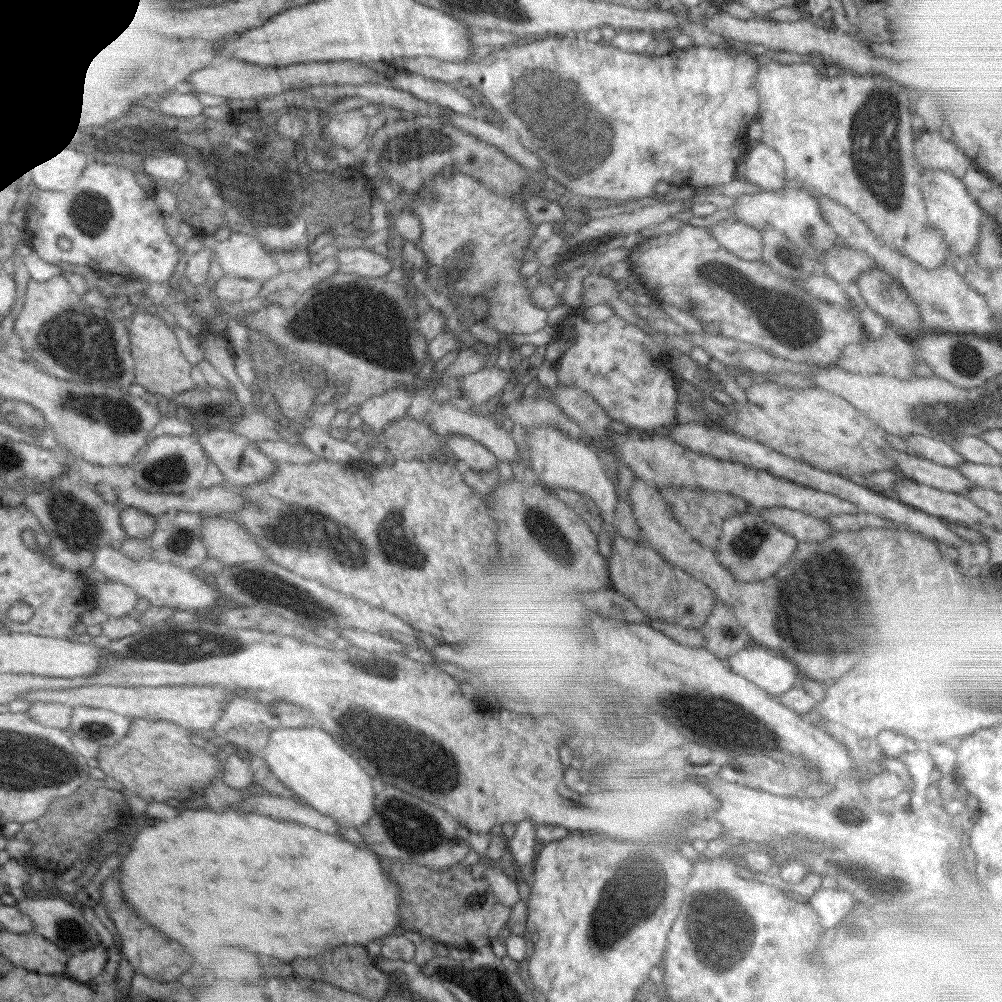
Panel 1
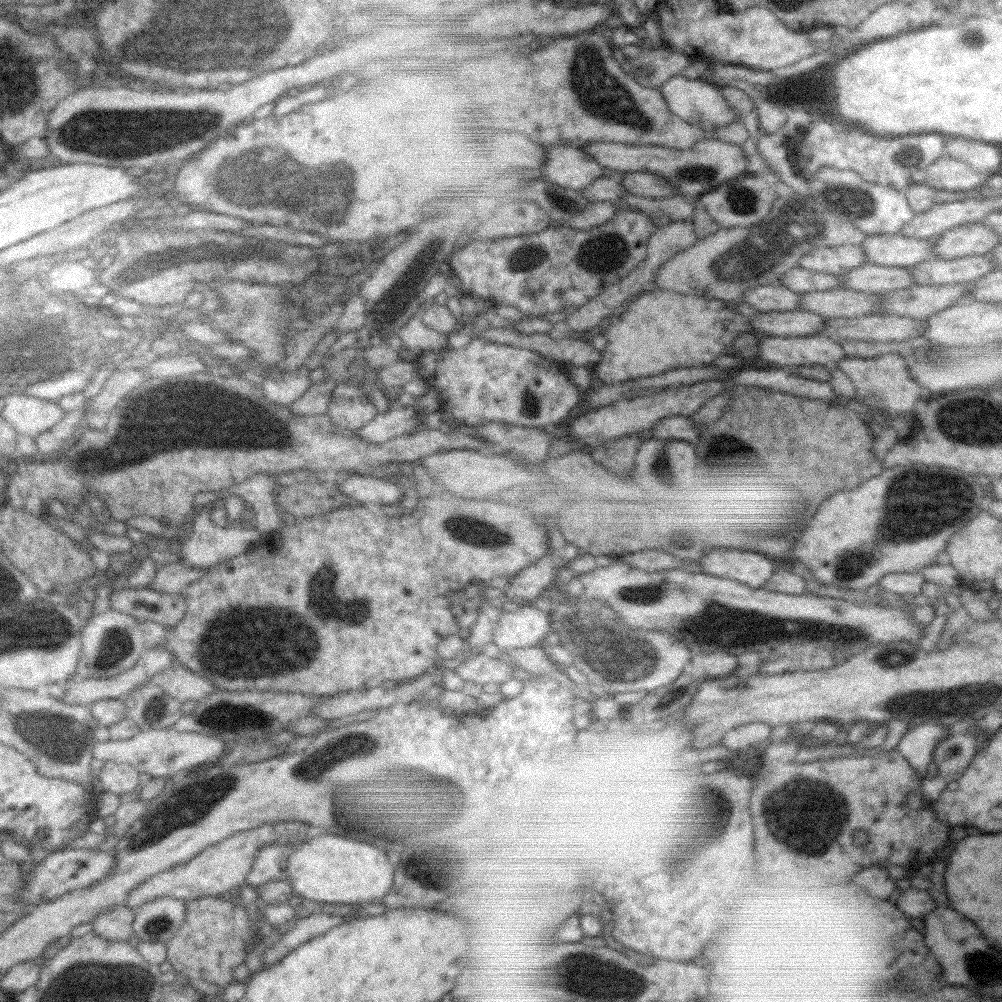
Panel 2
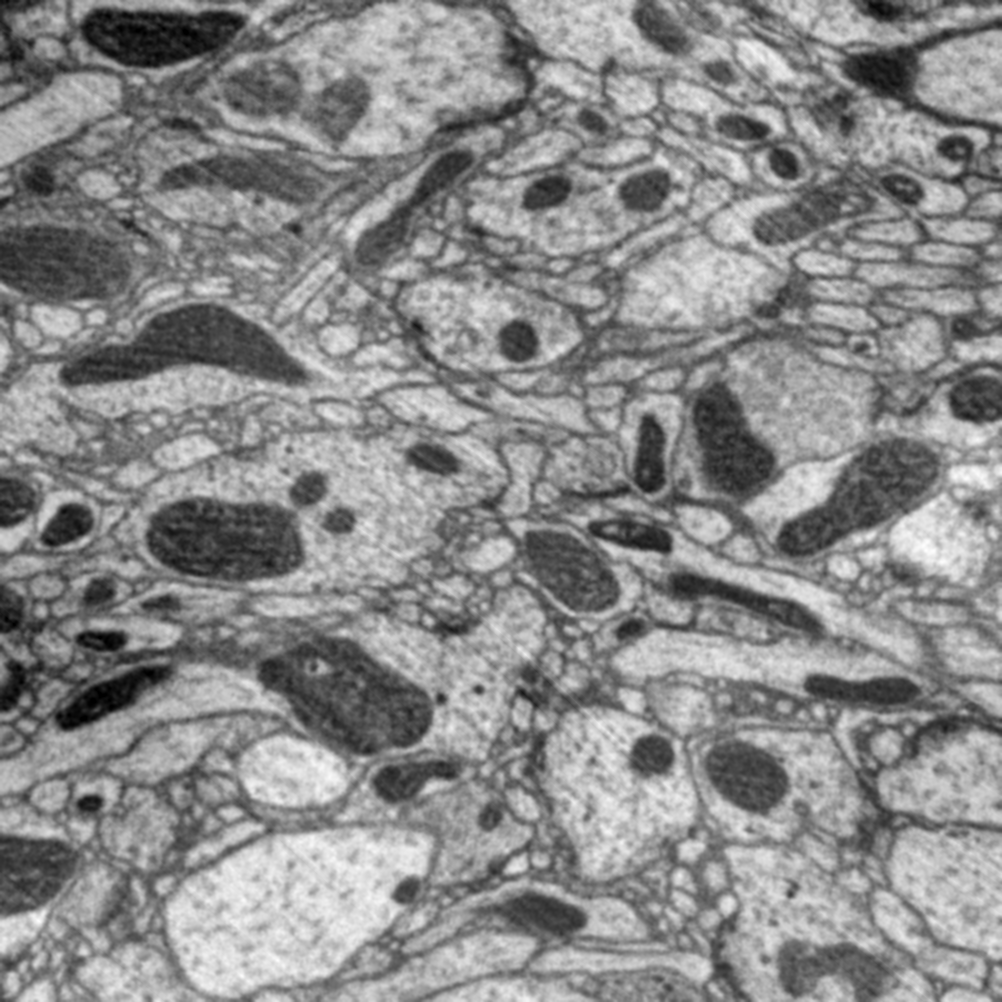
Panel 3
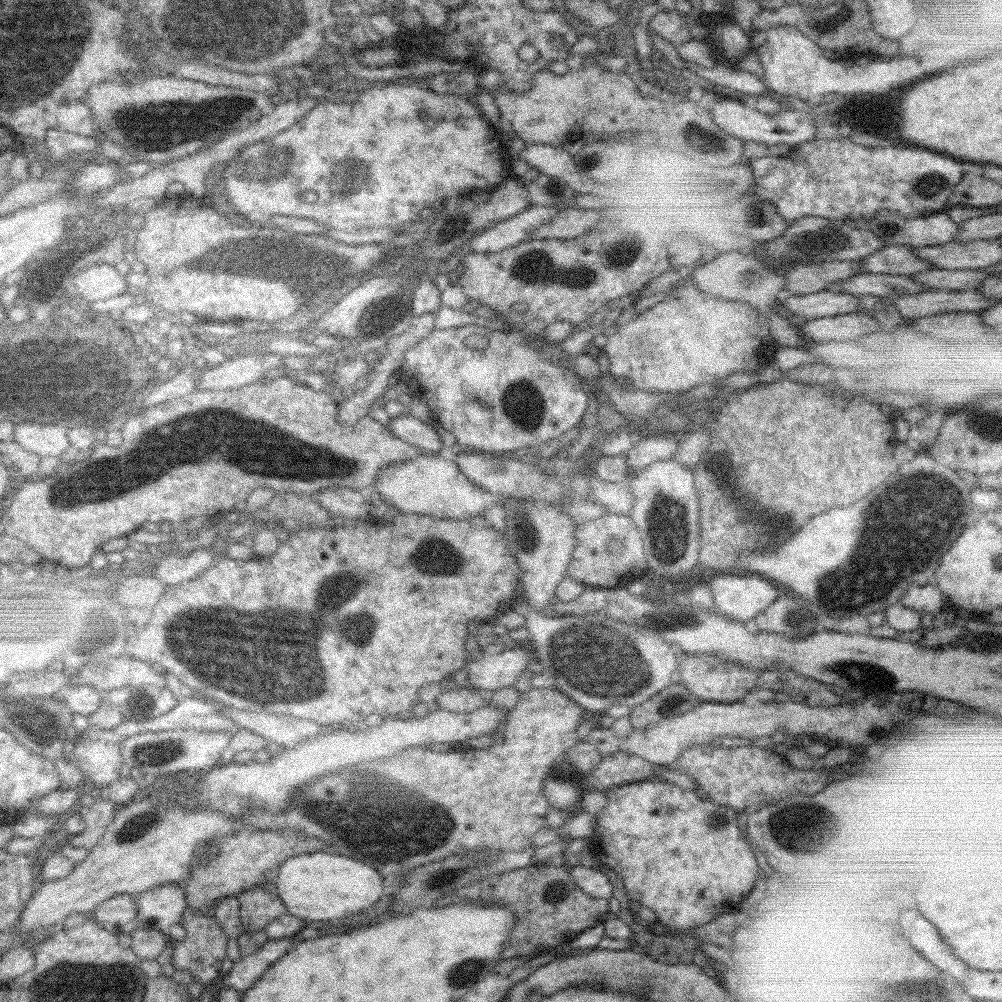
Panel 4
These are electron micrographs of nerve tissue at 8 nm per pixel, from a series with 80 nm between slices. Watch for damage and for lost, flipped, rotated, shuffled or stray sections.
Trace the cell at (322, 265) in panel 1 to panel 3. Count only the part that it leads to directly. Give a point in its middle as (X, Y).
(169, 291)

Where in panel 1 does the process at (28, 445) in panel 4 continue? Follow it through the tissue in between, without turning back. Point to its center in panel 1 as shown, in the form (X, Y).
(241, 256)

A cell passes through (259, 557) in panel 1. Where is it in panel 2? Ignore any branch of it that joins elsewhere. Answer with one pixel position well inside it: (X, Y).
(183, 684)

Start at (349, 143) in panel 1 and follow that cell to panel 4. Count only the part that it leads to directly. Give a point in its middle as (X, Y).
(97, 284)

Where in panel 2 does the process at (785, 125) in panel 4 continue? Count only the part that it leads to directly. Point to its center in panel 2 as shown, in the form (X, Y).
(701, 104)

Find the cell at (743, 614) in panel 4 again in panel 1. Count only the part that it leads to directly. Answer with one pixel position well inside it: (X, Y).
(775, 674)

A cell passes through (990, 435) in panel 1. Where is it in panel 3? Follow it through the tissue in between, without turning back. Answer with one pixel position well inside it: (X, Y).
(905, 232)

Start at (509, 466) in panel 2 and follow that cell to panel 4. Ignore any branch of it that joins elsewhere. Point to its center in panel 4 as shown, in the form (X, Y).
(430, 487)

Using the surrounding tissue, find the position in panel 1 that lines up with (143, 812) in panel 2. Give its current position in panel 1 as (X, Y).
(123, 635)

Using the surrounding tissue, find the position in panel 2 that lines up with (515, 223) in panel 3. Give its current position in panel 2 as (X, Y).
(504, 290)

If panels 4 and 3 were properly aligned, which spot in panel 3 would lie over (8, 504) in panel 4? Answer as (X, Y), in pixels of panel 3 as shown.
(9, 384)

